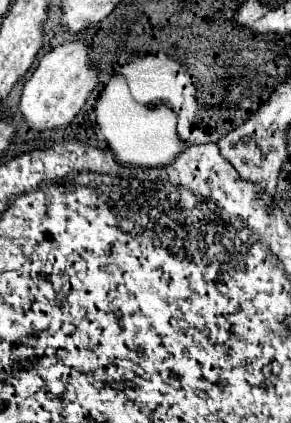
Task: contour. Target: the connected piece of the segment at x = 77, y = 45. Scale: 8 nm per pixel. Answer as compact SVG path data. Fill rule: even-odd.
M74 40L52 48L40 58L36 70L32 72L32 76L22 88L22 96L18 104L22 122L36 132L70 124L74 116L82 110L96 82L98 82L98 72L90 68L86 44L82 44L80 40Z

